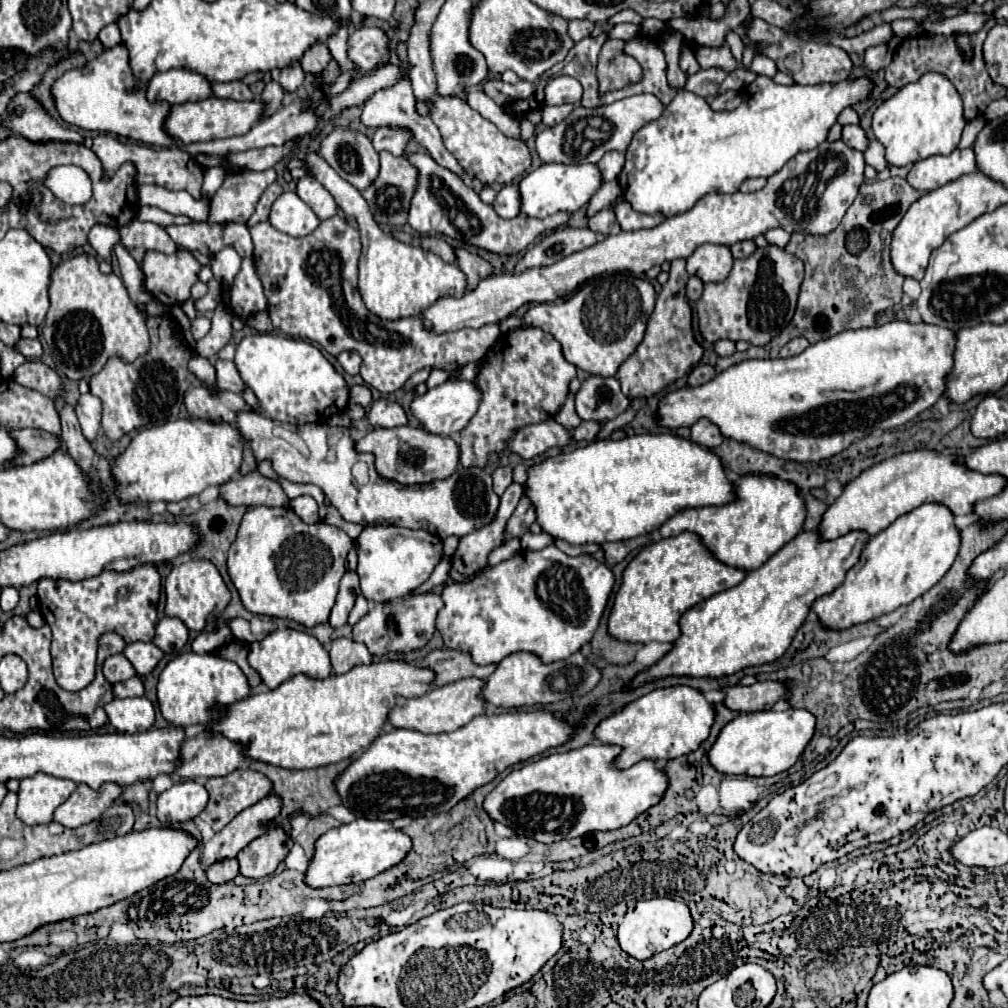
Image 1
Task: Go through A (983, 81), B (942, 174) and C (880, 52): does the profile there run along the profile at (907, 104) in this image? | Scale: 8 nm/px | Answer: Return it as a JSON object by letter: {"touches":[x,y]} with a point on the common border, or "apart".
{"A":{"touches":[948,80]},"B":{"touches":[933,155]},"C":"apart"}

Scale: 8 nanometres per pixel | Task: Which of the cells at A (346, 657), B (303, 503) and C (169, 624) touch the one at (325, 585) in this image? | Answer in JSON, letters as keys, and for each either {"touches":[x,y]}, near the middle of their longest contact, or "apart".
{"A":"apart","B":{"touches":[301,518]},"C":"apart"}

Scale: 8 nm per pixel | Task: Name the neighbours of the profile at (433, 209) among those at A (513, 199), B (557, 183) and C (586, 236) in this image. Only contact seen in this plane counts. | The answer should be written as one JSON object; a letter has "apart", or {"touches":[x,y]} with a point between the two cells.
{"A":{"touches":[503,217]},"B":{"touches":[545,217]},"C":{"touches":[544,235]}}

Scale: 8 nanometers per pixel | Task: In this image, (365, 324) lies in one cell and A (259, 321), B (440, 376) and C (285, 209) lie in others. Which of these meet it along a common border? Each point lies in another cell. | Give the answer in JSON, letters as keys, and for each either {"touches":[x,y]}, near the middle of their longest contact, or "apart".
{"A":{"touches":[271,321]},"B":{"touches":[446,368]},"C":{"touches":[292,235]}}

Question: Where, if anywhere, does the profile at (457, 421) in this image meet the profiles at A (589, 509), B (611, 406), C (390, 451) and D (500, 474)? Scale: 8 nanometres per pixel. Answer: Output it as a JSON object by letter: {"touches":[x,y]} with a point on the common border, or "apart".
{"A":"apart","B":"apart","C":{"touches":[439,434]},"D":"apart"}

